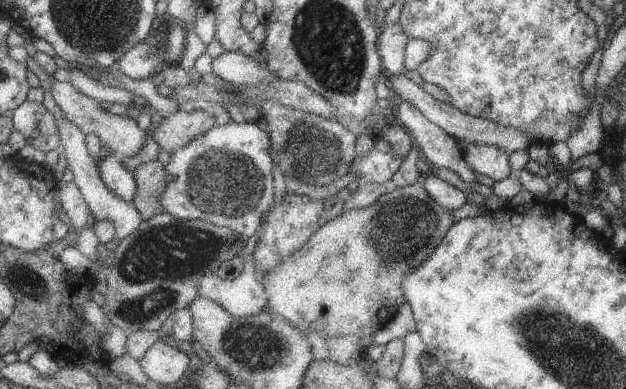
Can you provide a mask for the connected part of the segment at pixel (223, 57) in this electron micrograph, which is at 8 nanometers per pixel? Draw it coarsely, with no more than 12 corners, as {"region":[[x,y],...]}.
{"region":[[224,52],[212,73],[235,86],[278,79],[242,52]]}

